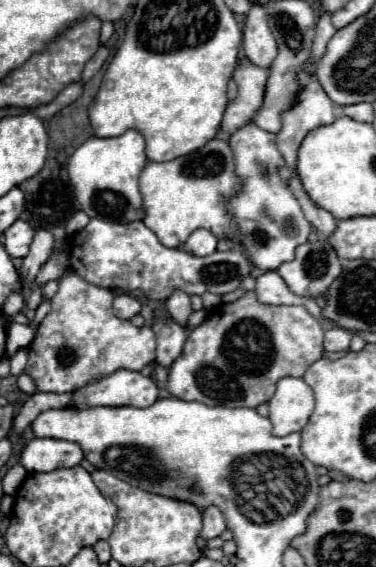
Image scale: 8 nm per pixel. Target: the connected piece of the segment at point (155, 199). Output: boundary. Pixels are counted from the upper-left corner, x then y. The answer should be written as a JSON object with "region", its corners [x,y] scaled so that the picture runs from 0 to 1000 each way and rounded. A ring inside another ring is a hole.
{"region":[[[577,243],[551,250],[524,268],[455,286],[396,286],[370,307],[386,399],[396,399],[396,406],[407,406],[444,437],[487,434],[503,413],[529,402],[620,420],[625,406],[614,399],[614,381],[598,370],[609,346],[630,332],[620,293],[620,268],[609,254]]]}

